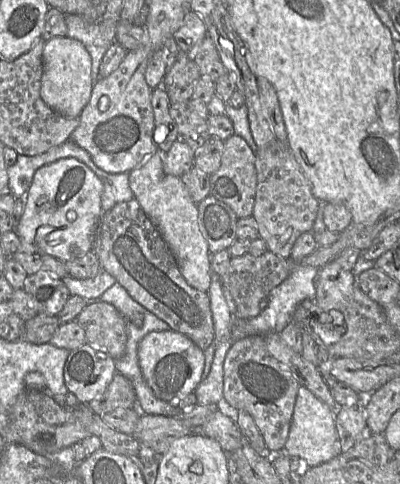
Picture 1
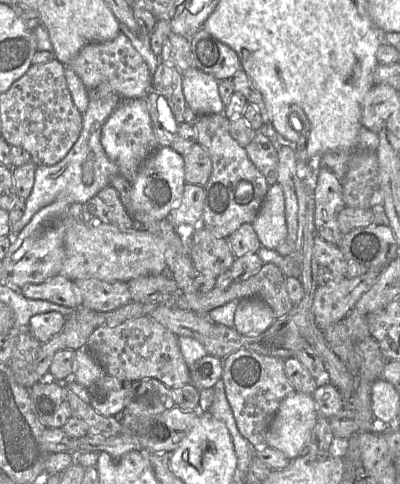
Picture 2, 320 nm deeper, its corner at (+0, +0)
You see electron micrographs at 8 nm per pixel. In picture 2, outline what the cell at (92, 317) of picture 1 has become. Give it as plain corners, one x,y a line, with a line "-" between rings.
149,316
129,319
110,327
97,327
86,348
105,373
131,382
145,378
161,381
170,389
190,384
190,371
179,346
178,336

